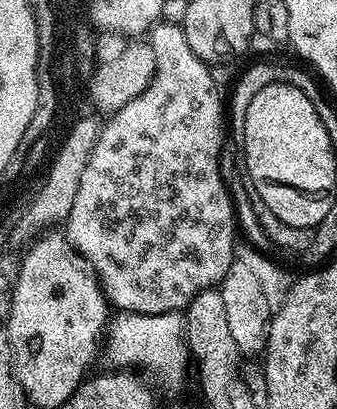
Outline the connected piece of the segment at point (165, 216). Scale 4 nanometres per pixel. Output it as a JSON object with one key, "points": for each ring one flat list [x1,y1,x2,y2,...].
{"points":[[159,20,148,32,148,41,152,48,152,56,156,60,156,68,148,88,140,92,124,108,114,111,105,119,104,125,98,131,98,139,92,148,86,167,82,169,80,184,76,192,76,200,70,205,64,219,64,233,75,254,94,272,102,293,106,295,107,303,115,306,115,311,127,314,173,314,185,311,190,301,198,294,217,287,225,278,229,266,235,260,234,250,234,202,226,191,226,182,222,179,222,166,218,157,222,154,222,125,226,118,222,115,222,94,218,91,218,82,209,65,192,52,188,45,188,36,184,36,181,25,177,22]]}

